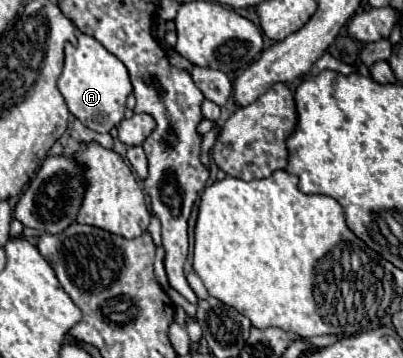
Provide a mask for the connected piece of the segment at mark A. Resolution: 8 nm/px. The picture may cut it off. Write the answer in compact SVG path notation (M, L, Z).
M78 31L76 39L76 45L66 43L64 47L64 69L58 81L58 89L76 119L80 119L86 127L98 133L108 133L124 119L126 97L132 93L128 71L124 63L108 53L92 35Z

